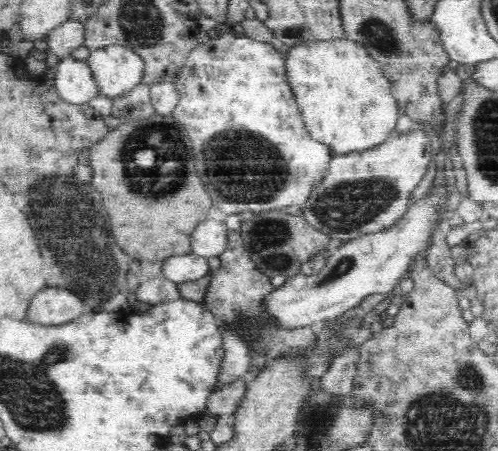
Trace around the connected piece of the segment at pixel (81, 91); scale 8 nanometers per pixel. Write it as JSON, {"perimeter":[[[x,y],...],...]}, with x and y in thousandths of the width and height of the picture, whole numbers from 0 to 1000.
{"perimeter":[[[141,124],[120,131],[110,149],[106,191],[127,224],[161,233],[197,213],[197,193],[173,135]]]}

